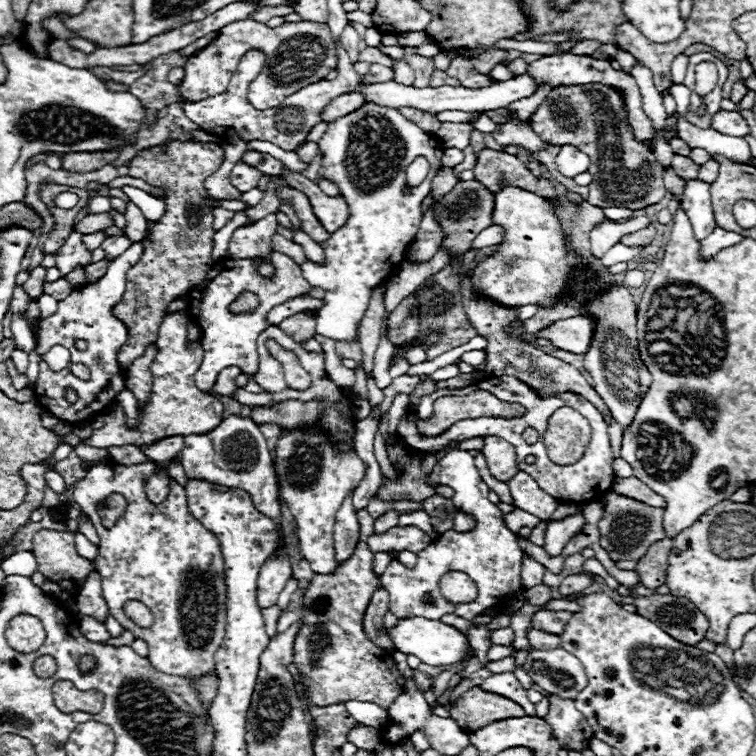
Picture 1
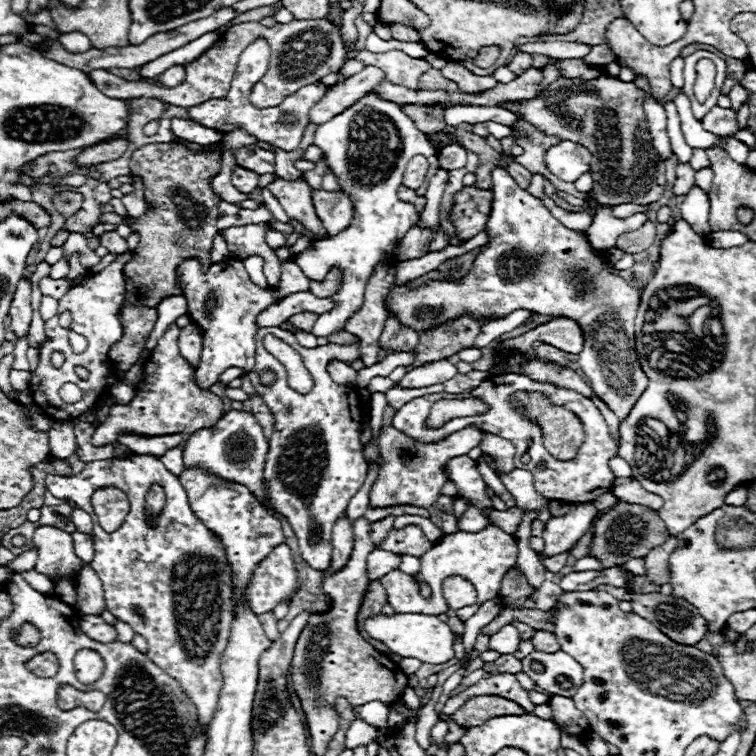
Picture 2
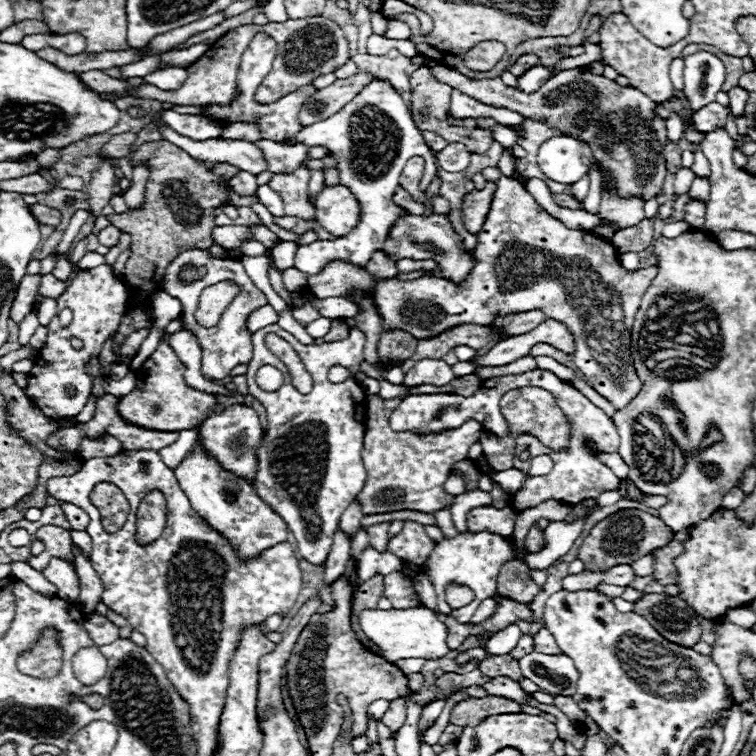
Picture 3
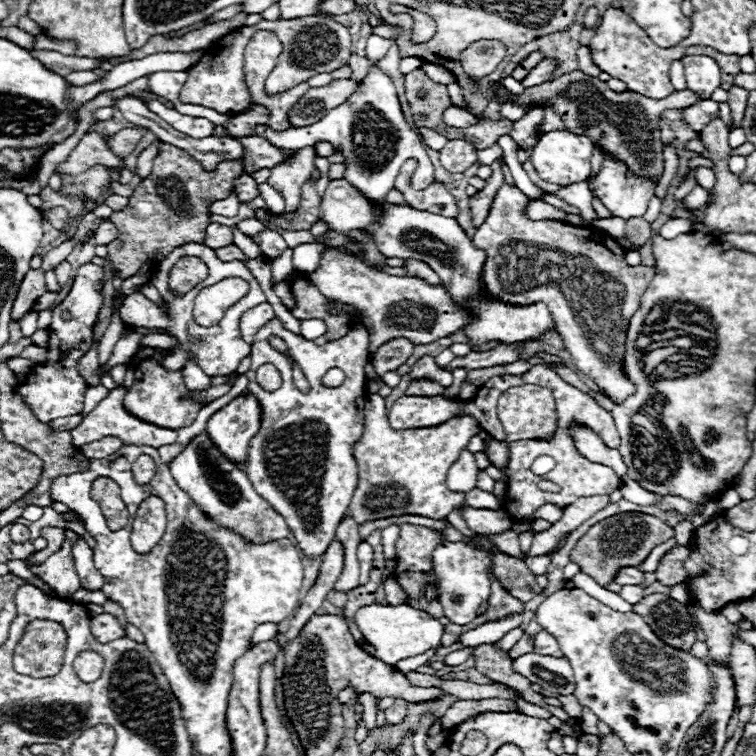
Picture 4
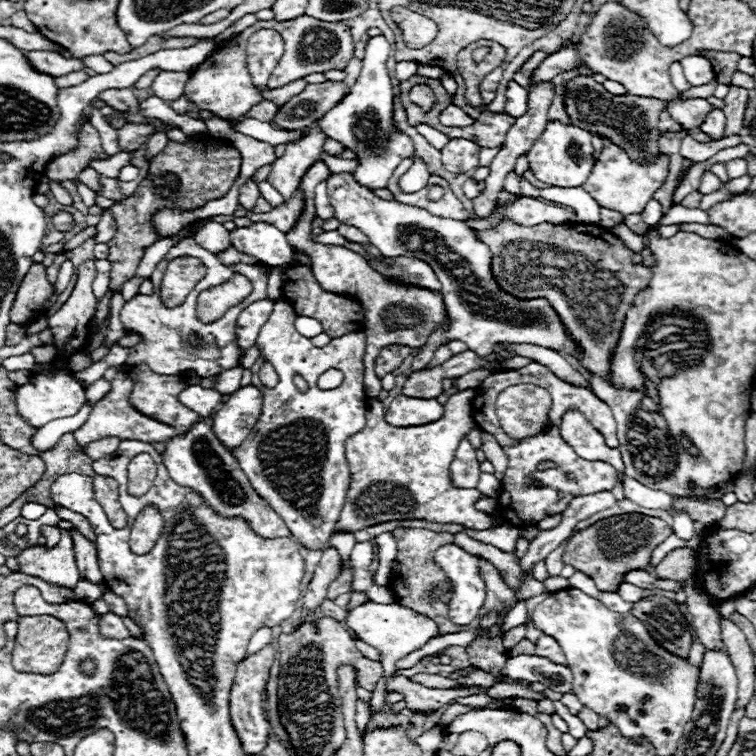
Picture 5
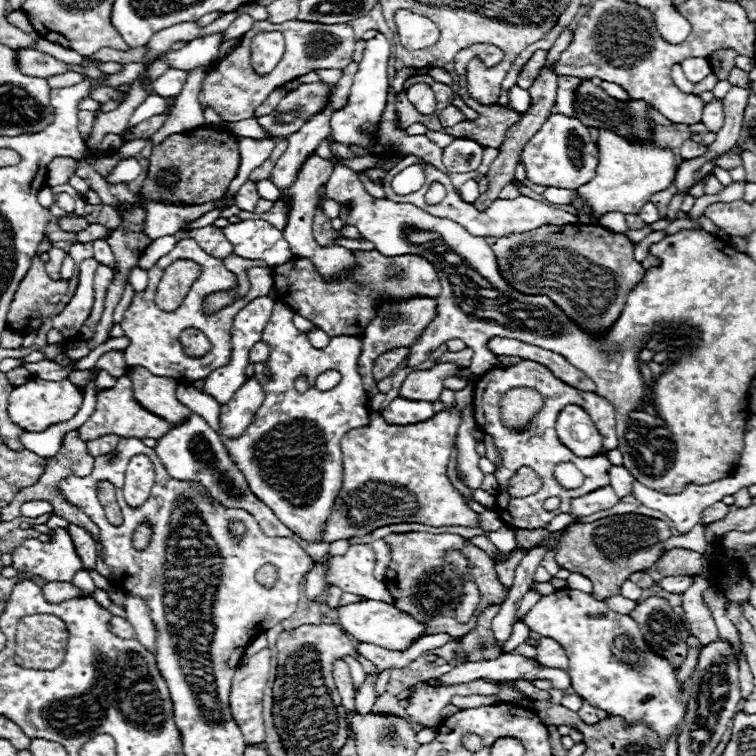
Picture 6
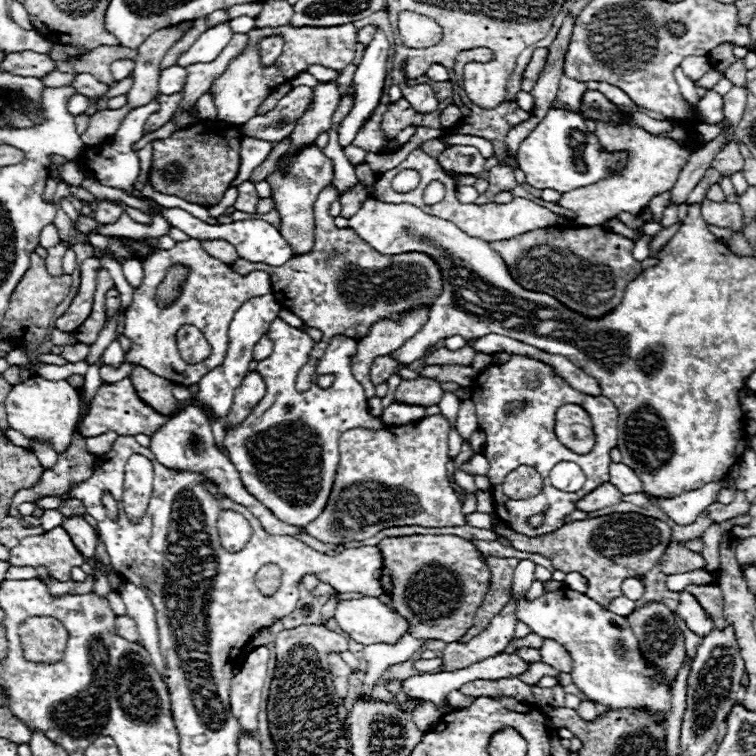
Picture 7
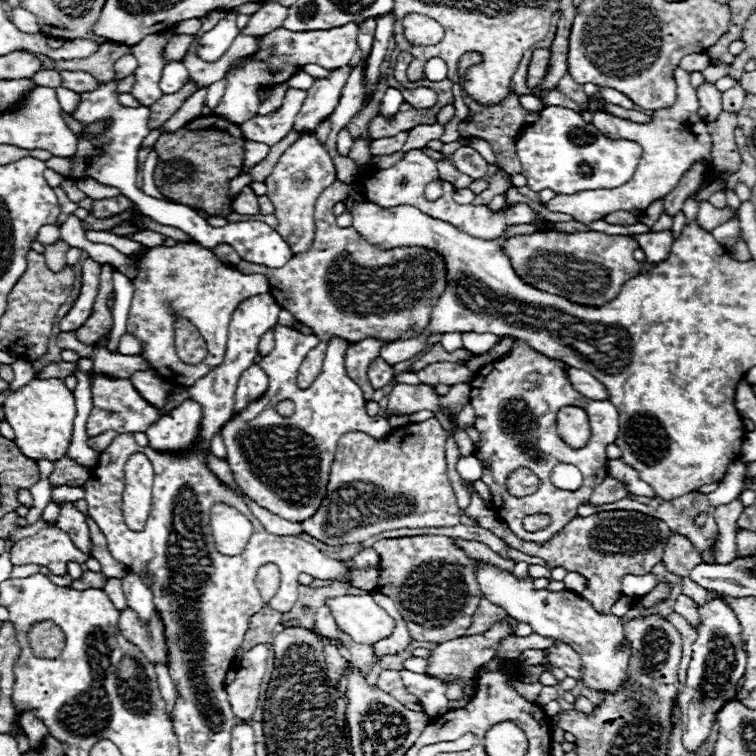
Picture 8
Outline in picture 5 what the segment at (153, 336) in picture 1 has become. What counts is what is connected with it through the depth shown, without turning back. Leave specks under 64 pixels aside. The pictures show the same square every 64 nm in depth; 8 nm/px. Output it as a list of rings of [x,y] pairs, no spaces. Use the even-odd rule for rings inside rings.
[[[168,142],[166,148],[152,158],[148,176],[146,180],[140,182],[138,190],[130,198],[110,208],[118,226],[116,236],[108,242],[108,250],[110,250],[108,260],[112,262],[110,288],[114,292],[120,292],[122,284],[134,276],[146,248],[162,238],[160,234],[154,232],[152,226],[152,218],[158,210],[162,208],[194,210],[194,208],[202,208],[208,200],[222,198],[240,176],[240,164],[242,164],[240,152],[236,148],[228,148],[226,142],[220,144],[220,148],[208,148],[204,152],[198,150],[194,144]]]

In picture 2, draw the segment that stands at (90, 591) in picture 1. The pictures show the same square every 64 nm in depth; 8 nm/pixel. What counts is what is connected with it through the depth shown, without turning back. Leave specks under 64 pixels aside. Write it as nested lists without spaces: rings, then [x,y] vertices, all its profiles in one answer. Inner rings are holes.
[[[90,566],[80,572],[78,600],[76,600],[74,608],[80,614],[96,614],[96,616],[100,616],[102,610],[106,608],[104,592],[102,592],[102,582],[100,582],[98,574]]]

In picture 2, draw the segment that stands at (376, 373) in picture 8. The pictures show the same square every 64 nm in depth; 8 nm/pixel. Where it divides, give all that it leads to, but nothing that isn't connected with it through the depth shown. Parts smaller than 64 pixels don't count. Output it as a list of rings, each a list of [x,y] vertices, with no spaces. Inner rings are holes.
[[[390,314],[384,324],[380,346],[390,348],[392,352],[414,350],[418,346],[418,332],[410,326],[404,326],[394,314]]]

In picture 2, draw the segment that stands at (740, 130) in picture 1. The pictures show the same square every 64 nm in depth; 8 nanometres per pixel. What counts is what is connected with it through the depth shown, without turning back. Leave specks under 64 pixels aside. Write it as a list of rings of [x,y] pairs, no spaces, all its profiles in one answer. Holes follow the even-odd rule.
[[[712,108],[704,120],[702,126],[708,128],[708,132],[714,132],[718,136],[732,136],[734,132],[738,132],[738,120],[736,120],[736,112],[730,108]]]

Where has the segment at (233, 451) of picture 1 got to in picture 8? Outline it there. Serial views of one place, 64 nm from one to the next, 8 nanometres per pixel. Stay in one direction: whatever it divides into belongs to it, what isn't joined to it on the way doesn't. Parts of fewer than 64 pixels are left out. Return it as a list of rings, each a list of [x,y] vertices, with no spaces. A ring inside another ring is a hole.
[[[252,364],[242,376],[240,376],[240,382],[238,382],[238,388],[236,388],[236,404],[234,404],[234,414],[242,412],[252,400],[260,398],[268,388],[268,376],[260,370],[258,364]]]

